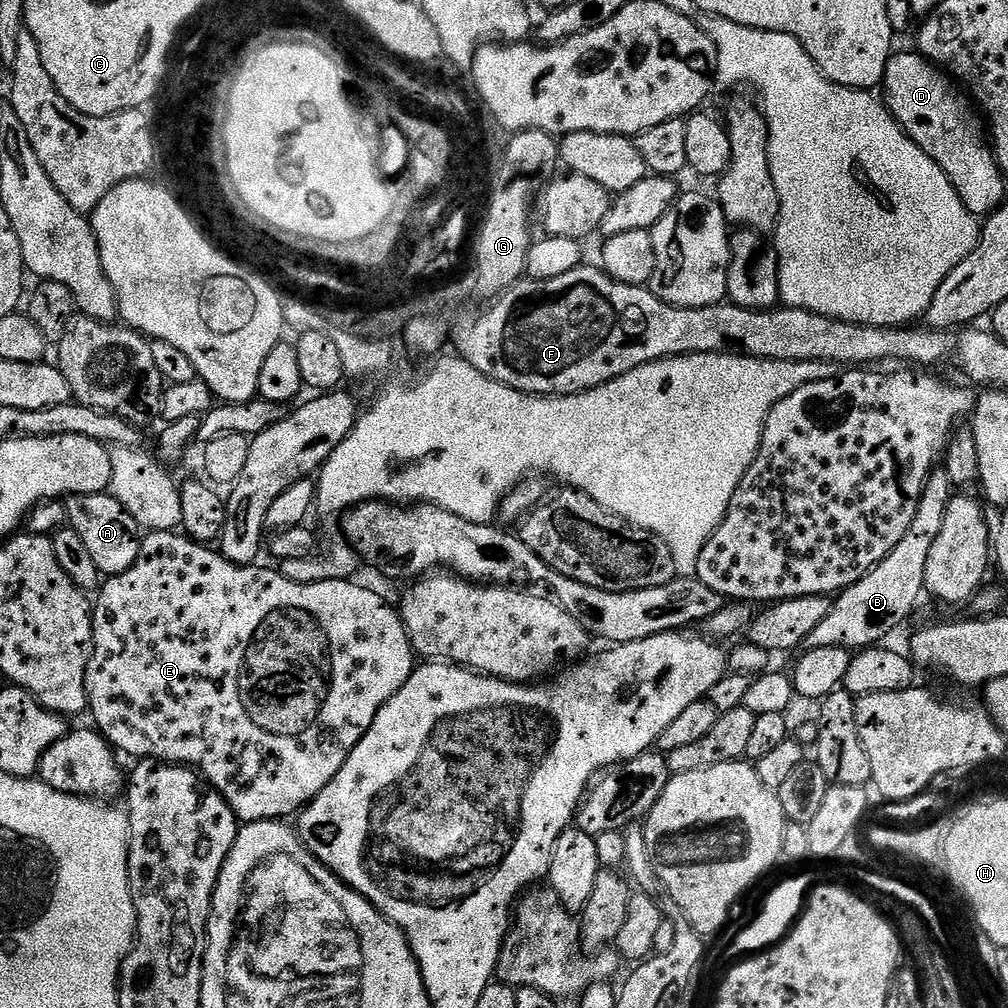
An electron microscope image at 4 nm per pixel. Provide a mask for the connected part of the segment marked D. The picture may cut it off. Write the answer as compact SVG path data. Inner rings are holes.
M897 51L888 59L882 85L883 103L890 115L900 123L904 133L927 156L934 158L934 162L938 162L938 166L946 174L946 178L950 178L958 198L962 198L966 210L970 210L977 218L987 218L1005 203L1004 184L1006 184L1006 180L1000 175L1000 167L996 161L996 154L992 151L989 137L986 135L985 125L982 123L977 109L970 103L969 97L952 80L931 60L924 59L919 51L911 51Z

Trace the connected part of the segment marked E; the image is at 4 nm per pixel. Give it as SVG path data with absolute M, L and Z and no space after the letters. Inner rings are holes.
M175 531L148 532L141 539L138 562L122 574L107 577L95 593L92 609L94 650L84 679L91 723L117 753L136 756L137 761L163 760L165 764L179 764L199 772L230 805L240 822L292 818L307 808L326 786L330 786L334 774L342 770L354 746L358 746L366 730L370 730L378 710L402 690L414 667L412 643L404 620L399 611L393 605L391 608L374 589L352 584L356 582L351 579L304 584L299 579L285 576L283 571L260 567L230 562L219 551Z

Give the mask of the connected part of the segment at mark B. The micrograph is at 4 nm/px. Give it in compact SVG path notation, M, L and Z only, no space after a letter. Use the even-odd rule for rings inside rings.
M943 470L933 471L928 479L928 487L925 488L922 498L918 502L918 514L914 514L914 522L910 522L910 530L886 558L866 578L858 578L854 586L850 586L833 601L830 614L817 628L804 639L803 647L807 650L822 650L826 646L835 648L847 648L849 650L863 650L874 648L885 643L887 636L891 632L896 632L912 616L912 611L916 608L916 603L920 600L920 595L925 595L926 589L924 579L926 578L926 558L930 558L930 546L934 546L934 538L942 530L942 522L946 519L946 506L952 501L954 489L950 478Z

